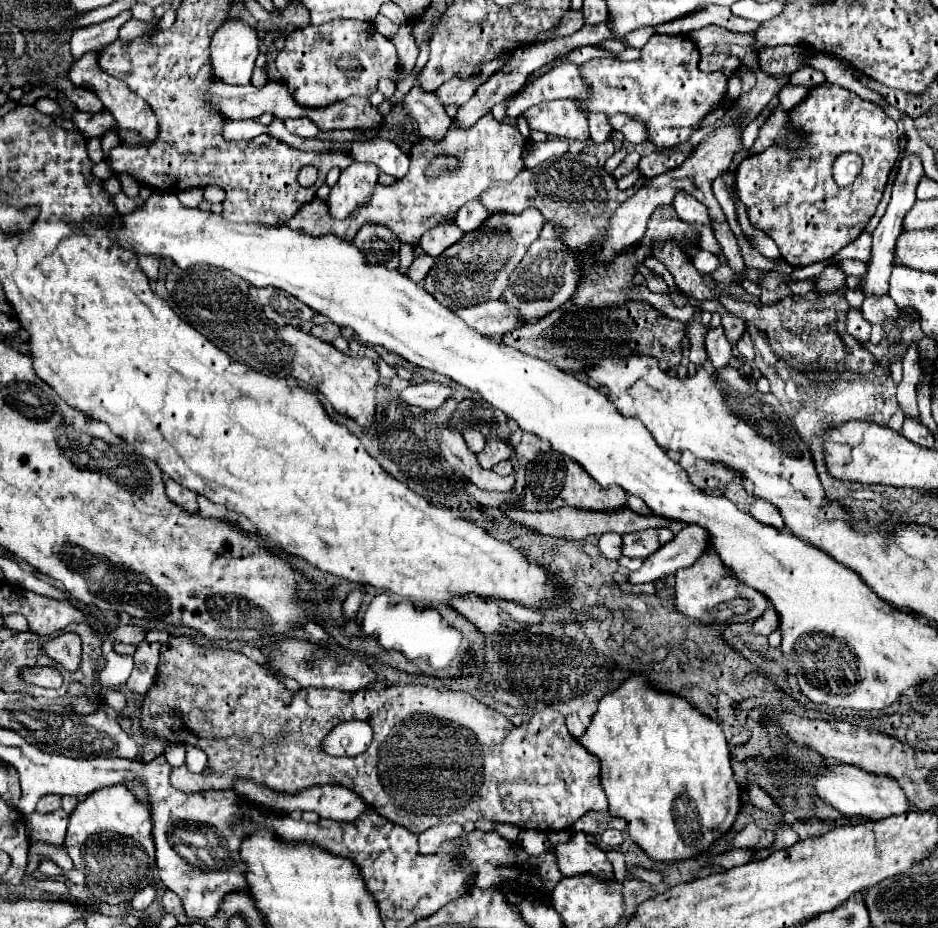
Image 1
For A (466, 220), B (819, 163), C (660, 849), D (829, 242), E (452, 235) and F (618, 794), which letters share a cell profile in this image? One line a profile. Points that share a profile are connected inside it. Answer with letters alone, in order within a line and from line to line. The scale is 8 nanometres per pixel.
A
B D
C F
E

